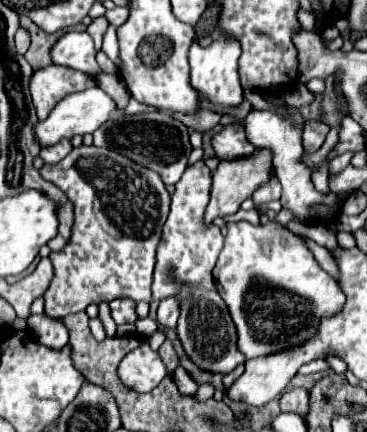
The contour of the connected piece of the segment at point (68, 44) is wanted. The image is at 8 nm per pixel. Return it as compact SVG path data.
M78 31L66 33L52 47L52 61L56 65L72 67L82 73L90 73L92 77L100 73L100 67L94 57L96 57L96 49L88 33L78 33Z

